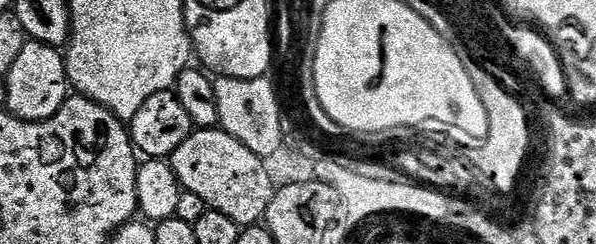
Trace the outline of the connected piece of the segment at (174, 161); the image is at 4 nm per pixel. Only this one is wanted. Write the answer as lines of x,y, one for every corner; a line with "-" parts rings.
195,128
168,160
183,190
200,195
207,209
228,215
239,227
257,226
265,218
276,192
275,183
269,177
263,158
257,157
225,129

